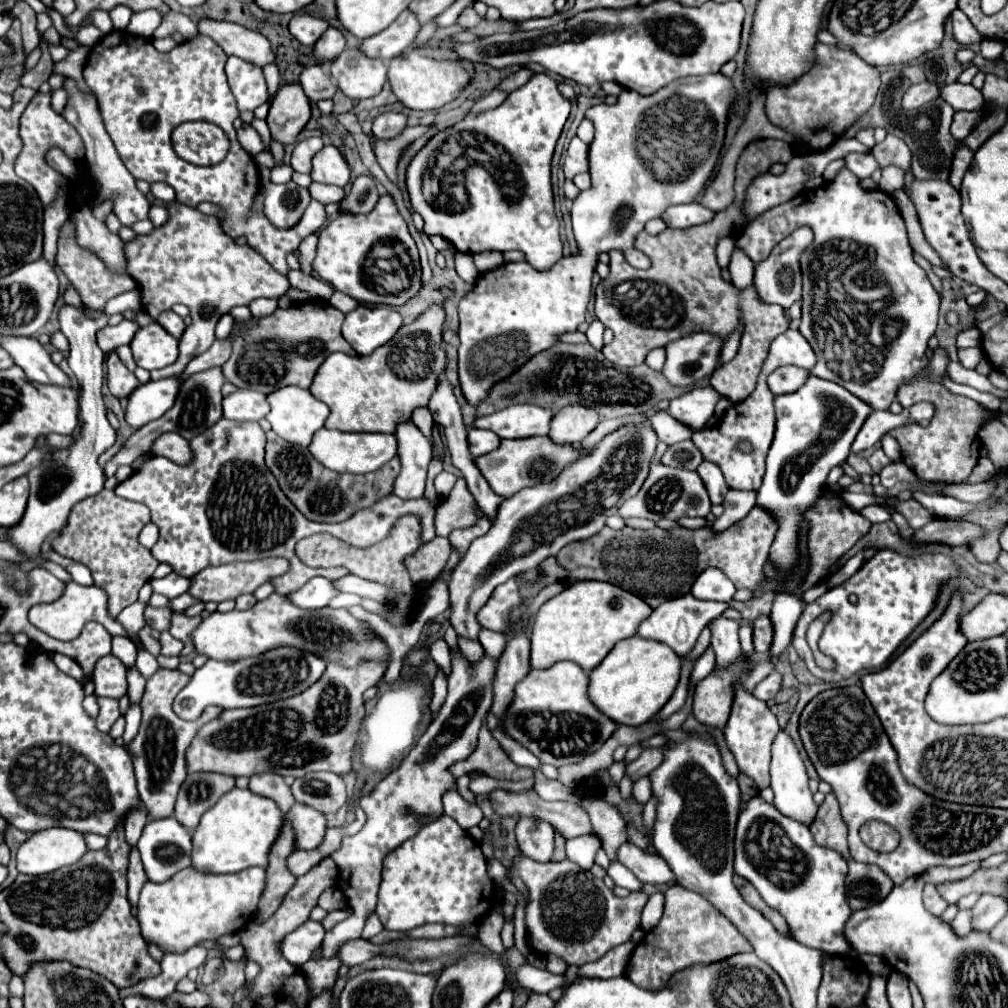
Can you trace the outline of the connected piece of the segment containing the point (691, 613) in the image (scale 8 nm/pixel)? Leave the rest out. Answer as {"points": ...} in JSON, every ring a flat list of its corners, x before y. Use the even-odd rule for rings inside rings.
{"points":[[682,595,676,599,668,599,664,601,660,607,656,607,652,611,652,615,648,619,644,619,638,627,638,635,644,639,654,639,660,643,666,643,668,647,672,647,680,657,684,657,696,643,700,631,704,629,704,625,708,625,714,617,722,615,726,609,730,609,730,603,720,603,720,601,700,601,694,599,694,595]]}

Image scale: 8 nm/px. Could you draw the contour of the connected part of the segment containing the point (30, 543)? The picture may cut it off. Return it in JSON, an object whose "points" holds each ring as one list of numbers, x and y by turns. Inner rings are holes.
{"points":[[66,305,60,309,60,331,66,335,66,339,70,341,70,355,68,355,68,365,74,371,80,387,80,395,78,395,78,425,72,433,72,445,60,451,52,451,48,453,40,465,36,465,30,473,30,499,28,499,28,507,26,513,22,517,22,521,8,529,10,533,10,541,26,555,32,557,32,561,42,561,36,555,40,553,40,545,44,543,46,537,52,537,56,533,60,533,60,529,64,527,70,509,90,497,96,495,104,489,104,471,98,465,98,457,114,443,116,433,110,427,108,419,106,419,106,407,102,401,102,383,104,383,104,353,102,349,98,349,96,345,96,331,104,327,98,321,90,321,86,319,78,309,74,309,72,305]]}

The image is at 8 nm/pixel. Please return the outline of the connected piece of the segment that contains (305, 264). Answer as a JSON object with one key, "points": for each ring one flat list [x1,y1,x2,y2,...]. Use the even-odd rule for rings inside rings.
{"points":[[312,233,312,235,308,235,302,243,300,243,300,247,298,247,298,251,302,251,300,253,300,267,304,269,304,273,312,273,312,261,314,261,314,257,316,257,316,243,318,243,318,235,316,233]]}

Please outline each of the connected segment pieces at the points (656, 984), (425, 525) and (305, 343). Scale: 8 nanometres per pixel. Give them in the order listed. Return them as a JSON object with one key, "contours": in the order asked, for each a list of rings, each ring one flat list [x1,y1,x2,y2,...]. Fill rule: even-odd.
{"contours":[[[672,885,666,891,666,905,660,923,650,929,644,939,636,945,630,963,626,967,626,977,646,991,660,991,666,987,670,977,676,971,684,971,684,967,692,967,696,963,716,963,720,959,728,959,736,953,754,951,750,941,740,935,740,931,726,919,708,899,688,891,680,885]],[[222,417,216,425,212,425,208,431,196,435,190,441,190,449,194,453,192,463,176,465,166,457,150,457,148,461,142,463,142,467,138,471,132,473,130,479,126,479,124,483,120,483,114,489,116,495,130,499,130,501,144,503,150,509,152,523,156,523,160,527,160,539,152,547,152,555,160,563,168,563,172,567,172,571,182,577,194,577,196,573,200,573,202,569,206,569,210,565,222,565,222,563,230,563,230,561,254,561,254,559,264,559,264,557,284,557,290,562,290,569,284,575,272,579,271,583,277,593,286,597,286,595,298,591,312,577,320,575,326,579,340,579,348,573,342,567,338,567,338,569,310,569,310,567,306,567,294,553,294,545,302,537,308,537,314,533,332,533,334,537,338,537,354,547,370,547,370,545,382,541,388,535,388,531,392,529,392,525,396,523,396,519,406,513,414,513,420,517,424,541,432,541,436,537,434,515,436,515,436,509,444,501,440,497,436,497,432,501,426,497,404,501,394,495,388,495,384,499,378,499,372,507,366,507,364,511,356,511,356,515,352,515,352,519,346,519,344,523,316,523,316,521,306,519,292,505,292,501,282,493,276,477,264,465,264,445,266,445,266,435,258,423,250,423,250,421,238,423,238,421,230,421,230,419]],[[316,299,294,303,292,307,286,309,278,307,272,315,260,319,256,317,256,327,252,327,248,335,232,339,232,355,222,367,224,377,226,381,230,381,240,389,254,389,264,395,270,395,272,391,286,385,308,389,312,385,318,367,324,363,328,355,336,351,356,355,356,351,348,345,348,341,340,333,342,321,344,321,342,311,334,309,328,301],[298,351,308,351,308,359,302,357]]]}

